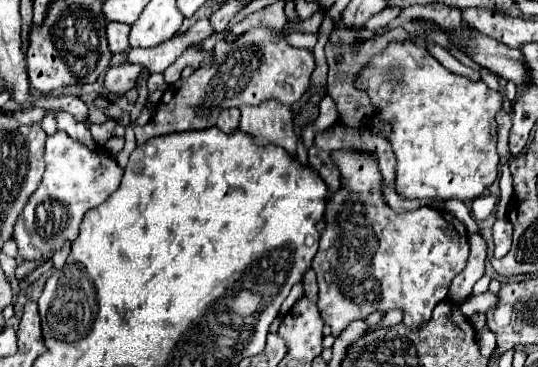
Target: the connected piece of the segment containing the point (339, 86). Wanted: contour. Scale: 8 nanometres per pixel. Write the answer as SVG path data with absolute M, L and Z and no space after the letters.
M395 28L395 30L389 30L385 34L375 34L373 38L365 40L355 54L353 54L351 46L333 46L333 44L327 44L325 46L325 56L327 56L327 64L329 64L327 92L333 96L333 100L337 104L337 110L339 110L339 116L341 116L341 124L351 126L353 122L357 122L361 118L371 118L373 116L375 108L373 108L367 92L365 90L359 90L355 86L357 74L363 70L363 64L367 64L373 56L377 56L379 52L383 52L391 40L407 40L407 38L409 38L409 34L403 28Z

